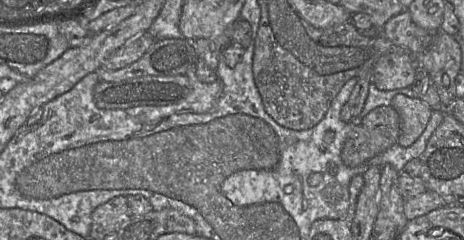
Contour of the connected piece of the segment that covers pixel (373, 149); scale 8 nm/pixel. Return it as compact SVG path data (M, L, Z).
M379 106L364 117L354 118L353 128L348 133L341 150L341 159L348 167L356 167L366 163L373 157L398 144L400 135L400 116L391 106Z

